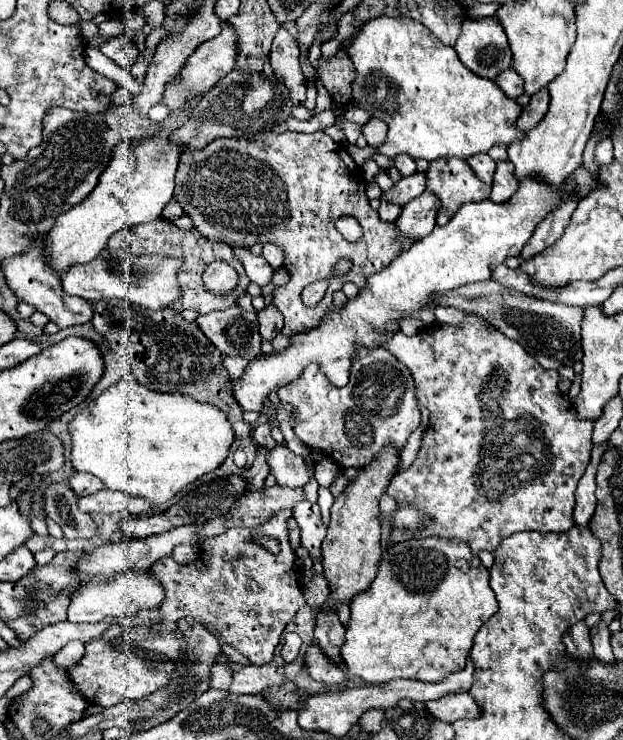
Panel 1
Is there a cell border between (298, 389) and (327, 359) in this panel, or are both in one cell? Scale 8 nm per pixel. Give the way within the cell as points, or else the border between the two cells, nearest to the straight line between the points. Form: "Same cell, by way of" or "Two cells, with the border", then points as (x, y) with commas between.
Two cells, with the border (278, 391), (285, 384), (299, 378), (303, 370), (312, 363), (317, 363), (325, 373), (325, 376), (331, 381), (331, 384), (338, 388)

